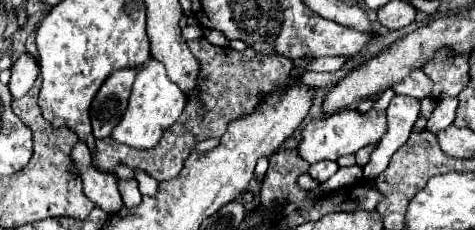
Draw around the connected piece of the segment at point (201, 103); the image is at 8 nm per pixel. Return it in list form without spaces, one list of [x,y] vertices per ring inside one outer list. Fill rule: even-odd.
[[[206,38],[190,40],[188,42],[192,54],[200,60],[202,70],[198,76],[200,98],[190,98],[180,120],[176,120],[160,138],[158,146],[152,150],[134,150],[124,144],[118,144],[112,138],[102,138],[95,141],[96,153],[92,156],[92,164],[101,172],[115,173],[120,162],[128,164],[132,170],[144,170],[158,182],[172,180],[184,166],[184,160],[190,156],[194,146],[206,138],[222,136],[232,120],[246,116],[266,94],[284,86],[288,82],[290,70],[294,66],[292,60],[284,56],[264,56],[256,54],[254,50],[236,52],[232,48],[218,48],[212,46]]]

